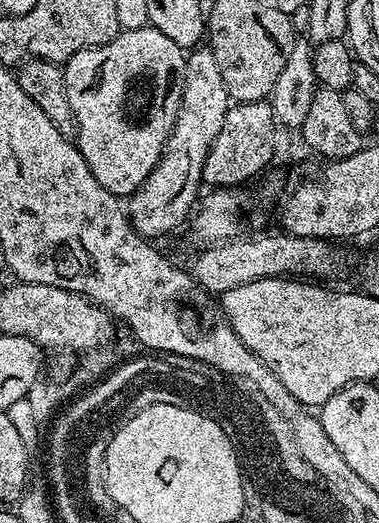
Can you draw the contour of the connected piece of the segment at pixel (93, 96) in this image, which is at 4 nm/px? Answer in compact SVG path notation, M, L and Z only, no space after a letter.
M149 24L135 30L123 29L111 42L76 52L64 64L68 104L72 106L76 145L84 156L92 176L108 188L108 192L129 196L139 190L144 180L162 158L168 136L182 99L182 77L186 75L184 50L168 40L164 33Z

